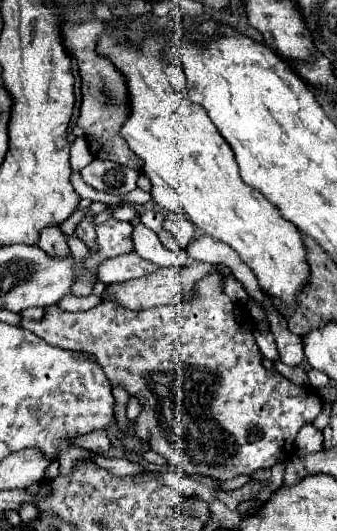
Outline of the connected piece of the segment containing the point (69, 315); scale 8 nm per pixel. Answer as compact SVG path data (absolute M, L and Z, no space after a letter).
M207 274L203 280L197 282L197 298L185 302L185 304L177 304L177 306L157 306L153 310L127 310L121 304L115 302L101 302L95 308L87 310L87 312L65 312L59 306L49 306L45 308L45 314L41 320L21 320L19 326L25 330L35 332L39 338L43 338L47 344L63 348L63 350L71 350L71 352L87 352L91 356L95 356L97 364L103 368L105 376L109 378L111 386L121 386L129 396L137 398L141 402L141 414L133 424L133 432L131 436L149 442L149 446L159 452L163 458L167 458L167 462L171 466L181 468L185 474L189 476L209 476L209 478L235 478L239 474L253 474L259 468L271 468L277 462L283 462L292 456L295 449L295 440L297 432L301 430L301 426L305 422L313 422L317 418L317 414L321 412L321 400L317 396L315 390L311 388L303 388L297 386L293 382L287 382L287 378L283 378L281 374L273 374L273 370L265 370L261 364L261 352L255 344L253 338L253 323L249 322L247 310L238 304L231 302L225 292L219 288L221 276L219 274Z

